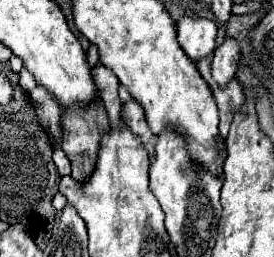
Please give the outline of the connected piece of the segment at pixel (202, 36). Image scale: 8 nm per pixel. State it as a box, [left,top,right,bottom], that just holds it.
[175,16,217,62]

